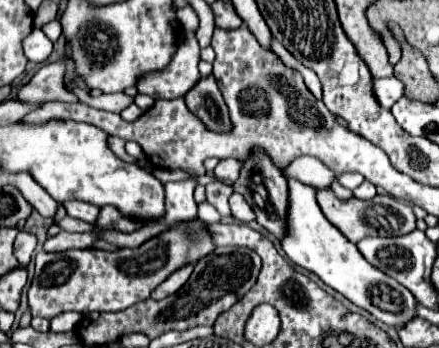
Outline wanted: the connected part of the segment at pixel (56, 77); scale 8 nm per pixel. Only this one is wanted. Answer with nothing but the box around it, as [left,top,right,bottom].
[17,45,78,103]

